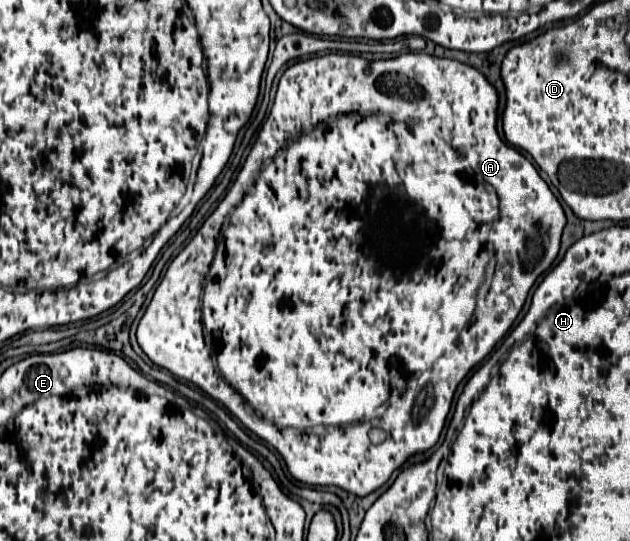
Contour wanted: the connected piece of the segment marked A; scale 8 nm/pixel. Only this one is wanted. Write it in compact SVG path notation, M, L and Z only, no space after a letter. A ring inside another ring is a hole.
M330 52L330 54L314 56L314 58L300 60L300 62L292 64L292 66L288 66L284 70L280 82L278 82L278 92L276 92L272 110L270 110L268 118L264 120L262 130L260 130L260 134L258 134L256 141L252 145L236 180L218 204L218 208L206 218L206 222L196 232L196 236L170 262L162 282L158 284L158 288L156 288L156 292L154 292L146 312L144 312L144 316L140 318L138 328L136 328L136 340L138 340L140 348L152 360L152 364L156 364L160 368L166 368L176 378L192 382L202 392L212 396L216 402L222 402L250 432L254 432L258 438L262 438L264 442L274 446L278 450L278 454L284 458L288 472L298 482L304 482L308 486L338 486L338 488L342 488L342 490L346 490L346 492L350 492L354 496L368 496L370 492L378 490L380 486L384 486L390 480L392 472L398 470L410 456L414 456L418 452L426 452L438 442L440 432L442 432L442 428L446 424L446 416L448 416L450 406L452 406L450 402L454 398L454 392L456 392L458 384L464 380L464 376L478 362L482 362L490 354L490 350L496 346L496 342L510 330L510 326L514 324L518 312L522 310L522 306L524 306L526 298L528 298L530 288L552 266L552 262L556 260L558 250L560 250L560 236L562 236L562 230L564 230L564 224L566 224L564 210L562 210L558 198L548 188L548 184L538 176L538 170L532 166L532 162L526 160L516 148L506 146L500 140L500 136L496 132L496 118L498 118L498 92L496 92L496 88L476 68L472 68L468 64L462 64L458 60L436 58L436 56L430 56L430 54L424 54L424 52L404 52L404 54L398 54L398 56L388 58L388 60L372 60L372 62L368 62L368 60L364 60L362 56L356 56L356 54ZM166 308L168 308L168 340L166 340L166 326L164 326L164 334L162 334L162 310L166 314ZM370 428L382 428L386 432L386 442L382 442L378 446L372 444L370 438L368 438Z

